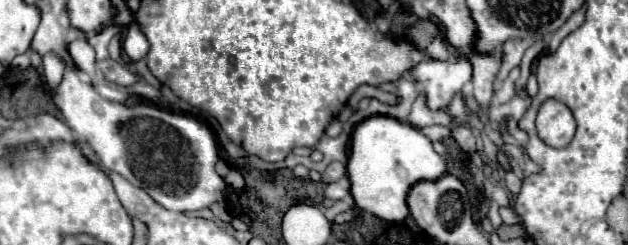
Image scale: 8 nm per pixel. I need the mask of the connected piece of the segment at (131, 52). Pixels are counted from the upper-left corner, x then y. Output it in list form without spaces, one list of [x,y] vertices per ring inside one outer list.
[[[135,22],[129,24],[129,32],[127,32],[127,36],[125,36],[123,50],[125,50],[125,54],[127,54],[133,62],[145,58],[147,52],[149,52],[149,42],[145,40],[145,34],[141,32],[141,28],[139,28]]]

